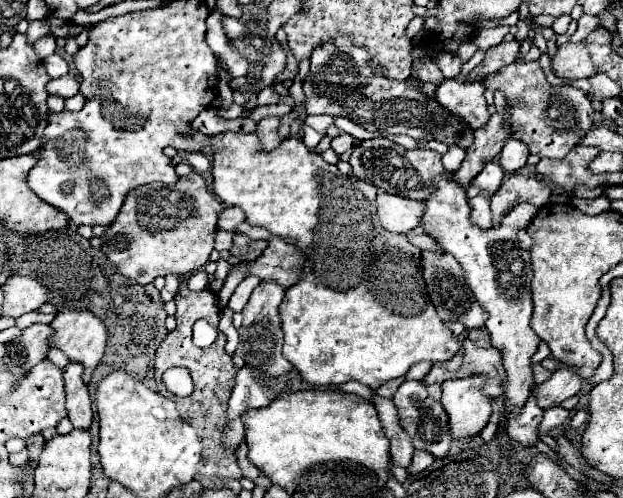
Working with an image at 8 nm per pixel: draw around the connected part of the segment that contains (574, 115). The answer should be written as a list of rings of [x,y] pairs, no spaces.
[[[537,61],[511,63],[505,69],[489,75],[485,85],[501,89],[507,101],[511,101],[511,135],[527,143],[533,155],[563,159],[593,127],[595,111],[587,95],[573,87],[551,87]]]

